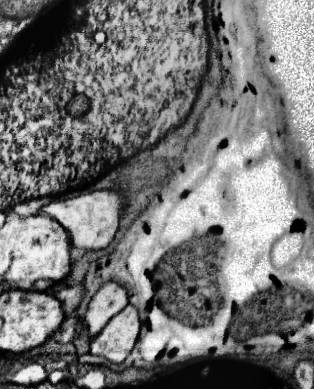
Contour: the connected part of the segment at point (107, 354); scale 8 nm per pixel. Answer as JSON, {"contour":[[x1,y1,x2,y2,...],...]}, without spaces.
{"contour":[[128,304,122,312,112,316,102,332,92,338,90,354,104,356,112,364,122,364,130,350,136,344,140,332,140,318,132,304]]}

